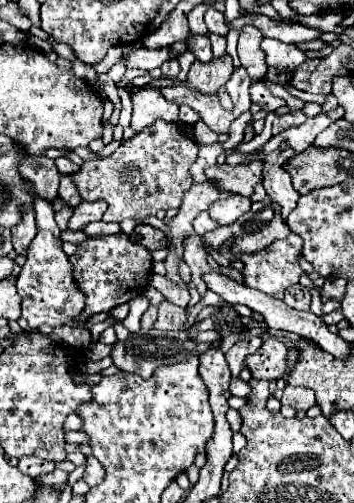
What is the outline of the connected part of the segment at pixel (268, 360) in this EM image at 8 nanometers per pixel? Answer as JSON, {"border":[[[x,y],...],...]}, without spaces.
{"border":[[[269,337],[245,363],[251,369],[253,379],[279,379],[287,373],[287,345],[275,337]]]}

